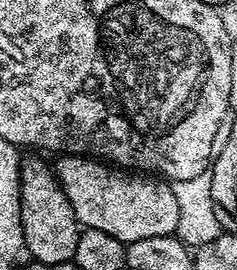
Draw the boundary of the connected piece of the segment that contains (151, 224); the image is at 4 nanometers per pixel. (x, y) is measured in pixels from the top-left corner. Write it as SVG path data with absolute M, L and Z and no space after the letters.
M64 155L57 161L56 180L66 191L66 199L70 199L70 207L74 207L74 215L84 229L106 231L106 235L114 235L114 239L125 243L177 232L178 199L174 199L167 180L125 171L83 155Z

